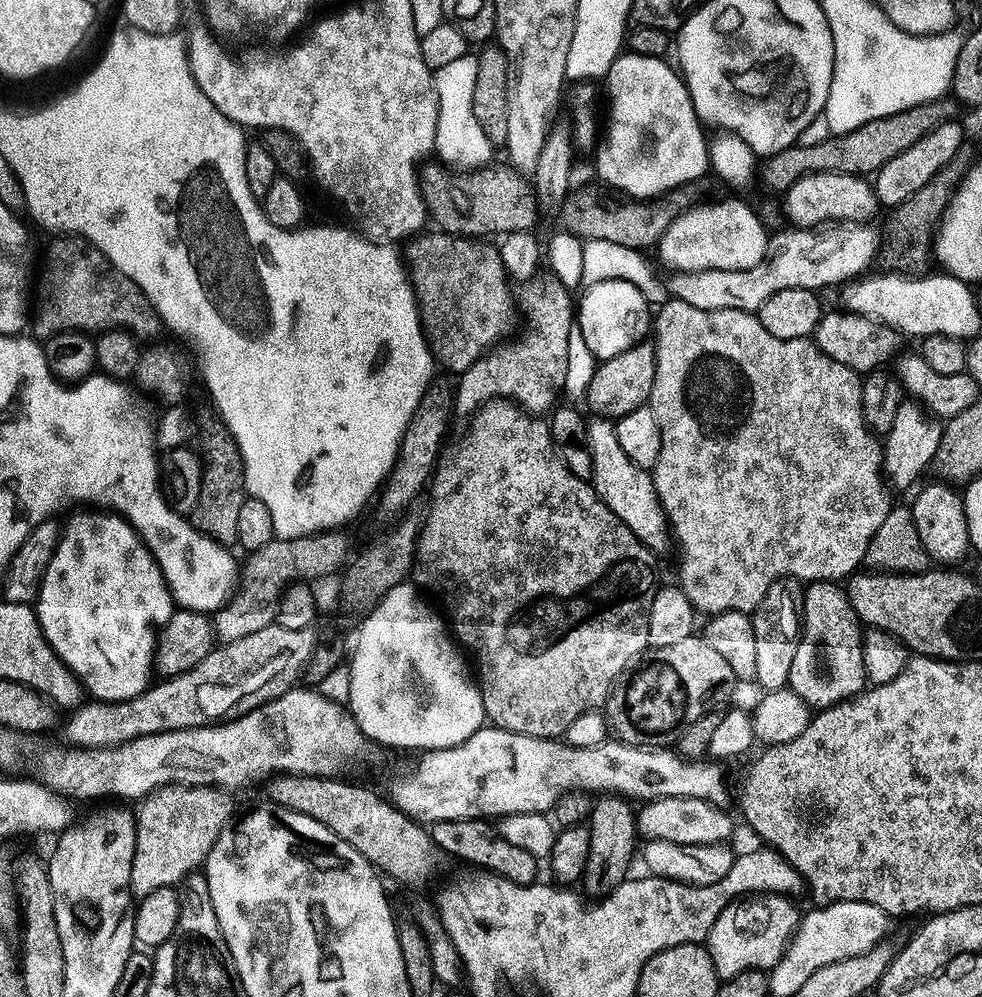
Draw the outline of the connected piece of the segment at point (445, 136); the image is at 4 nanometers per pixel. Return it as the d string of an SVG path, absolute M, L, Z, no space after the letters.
M472 54L457 58L455 62L437 68L434 72L438 98L438 126L434 152L441 161L452 160L451 167L456 170L475 170L493 159L491 156L494 145L488 141L486 134L482 134L482 126L478 126L472 109L475 73L476 56Z

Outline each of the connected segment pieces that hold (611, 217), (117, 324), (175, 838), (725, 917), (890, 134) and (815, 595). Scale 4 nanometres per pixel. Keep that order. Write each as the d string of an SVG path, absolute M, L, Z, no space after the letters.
M703 176L690 183L674 187L668 192L646 201L626 200L618 208L608 210L599 200L596 193L590 188L580 188L565 199L559 210L558 222L563 231L570 232L584 240L606 240L615 245L626 246L637 250L646 250L647 247L657 245L662 234L682 213L686 213L699 202L705 201L711 194L714 186L709 179Z
M60 234L48 244L44 252L44 273L40 276L40 289L34 292L34 324L43 334L53 332L87 332L99 334L111 328L125 328L137 338L152 336L162 321L157 316L146 294L126 274L122 274L112 263L82 236Z
M167 784L164 788L155 788L139 801L140 812L136 818L136 849L134 866L130 870L132 895L139 898L159 888L171 888L179 885L184 877L197 871L210 854L214 842L220 837L223 828L227 828L232 816L232 800L227 791L215 786L193 786L191 784Z
M753 894L733 900L726 910L722 910L722 914L718 914L706 947L721 981L734 978L734 974L742 974L746 970L770 970L784 957L802 917L801 909L796 909L796 903L790 896Z
M941 98L910 106L886 118L871 120L841 136L828 134L825 135L825 140L816 140L813 144L791 144L786 150L763 161L764 184L770 191L783 194L808 172L841 172L851 176L871 177L882 166L886 166L890 158L898 158L902 150L910 150L910 146L914 146L918 138L926 138L926 134L930 134L930 130L934 130L939 124L955 121L960 111L961 105L955 99Z
M813 580L804 588L804 610L798 654L790 666L788 687L813 710L851 700L869 683L863 662L862 625L850 606L847 591L830 580Z

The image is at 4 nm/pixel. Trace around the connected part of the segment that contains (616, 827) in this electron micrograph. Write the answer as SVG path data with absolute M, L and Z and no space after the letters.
M604 794L593 803L592 812L586 821L590 834L590 858L586 858L586 870L582 877L585 893L593 892L593 897L603 898L622 881L629 879L628 867L632 864L632 855L638 852L636 814L637 809L622 796Z

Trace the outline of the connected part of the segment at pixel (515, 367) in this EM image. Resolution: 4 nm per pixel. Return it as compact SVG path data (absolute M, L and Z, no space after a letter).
M545 275L544 281L533 278L523 281L518 288L518 312L524 315L528 323L528 329L524 332L521 340L513 344L504 344L493 347L477 358L474 366L467 368L465 372L459 373L454 384L454 412L457 417L470 418L486 402L491 400L511 400L513 404L519 404L529 414L548 414L557 407L560 395L564 387L570 383L567 374L567 348L570 346L570 330L574 325L574 300L573 293L562 282L558 282L555 276Z

